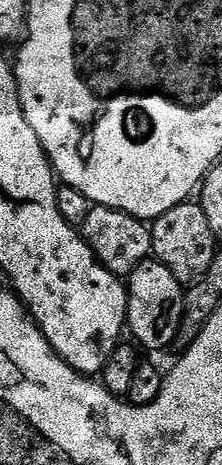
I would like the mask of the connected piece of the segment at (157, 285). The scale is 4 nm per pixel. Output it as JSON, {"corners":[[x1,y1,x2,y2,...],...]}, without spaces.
{"corners":[[146,260,127,276,129,307,127,308,127,330,134,334,136,345,149,350,165,350,174,345,184,316,185,290,181,282,167,272,163,263]]}

